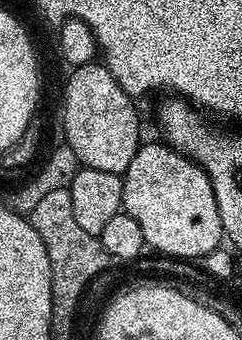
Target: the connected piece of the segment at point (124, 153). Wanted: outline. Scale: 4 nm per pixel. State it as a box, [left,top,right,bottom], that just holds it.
[63,61,141,175]

